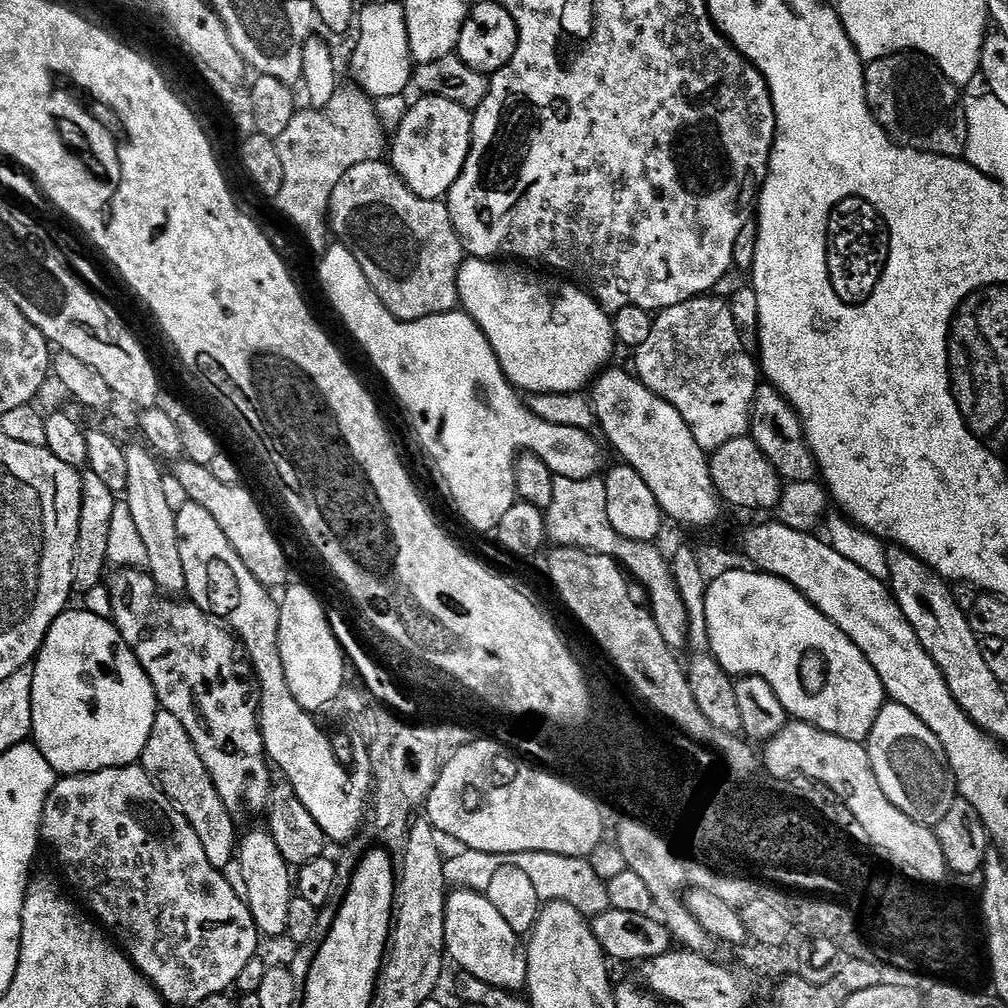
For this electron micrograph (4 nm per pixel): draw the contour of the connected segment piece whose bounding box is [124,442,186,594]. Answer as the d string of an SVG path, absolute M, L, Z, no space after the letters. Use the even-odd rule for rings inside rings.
M143 443L128 444L124 449L126 454L126 478L128 491L126 503L130 506L130 515L138 525L138 535L146 545L148 566L146 572L152 576L164 594L183 593L186 589L186 570L182 570L182 554L180 553L180 539L176 525L176 512L169 507L162 490L162 480L165 473L160 470L161 461L157 459L151 448Z

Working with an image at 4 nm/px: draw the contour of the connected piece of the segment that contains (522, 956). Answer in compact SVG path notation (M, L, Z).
M456 890L449 895L446 902L446 910L444 911L444 950L449 961L452 960L460 968L465 968L463 971L474 978L482 978L482 982L490 982L490 986L498 986L504 988L507 992L519 993L528 982L528 953L526 951L525 941L522 939L521 933L510 930L510 925L506 922L506 918L502 918L502 914L498 914L498 910L494 910L494 906L488 900L487 895L479 892L470 892L467 890Z

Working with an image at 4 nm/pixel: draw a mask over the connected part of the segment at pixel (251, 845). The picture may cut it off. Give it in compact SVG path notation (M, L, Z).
M271 832L243 833L238 844L238 864L240 860L240 876L244 879L243 891L246 903L252 912L252 921L265 937L283 937L288 931L290 906L294 897L294 872L282 858L282 850L278 850L278 842L274 842Z

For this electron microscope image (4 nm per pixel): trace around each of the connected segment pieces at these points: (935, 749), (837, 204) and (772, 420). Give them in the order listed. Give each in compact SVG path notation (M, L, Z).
M888 702L870 730L866 747L882 794L886 794L906 818L935 829L936 824L946 818L950 806L954 806L958 793L956 780L948 769L938 738L930 734L930 726L926 726L918 714L910 714L906 706Z
M848 192L848 196L840 196L840 200L828 204L828 212L824 212L824 228L820 228L820 244L824 244L824 284L828 284L828 292L832 292L832 304L836 304L840 312L860 312L860 308L876 296L884 275L888 273L888 260L892 257L892 228L888 228L884 212L880 212L868 196Z
M761 391L752 405L747 435L757 444L757 450L765 456L781 481L791 483L811 481L817 475L818 469L812 451L808 449L808 442L804 438L804 427L800 425L800 418L779 392L767 391Z

